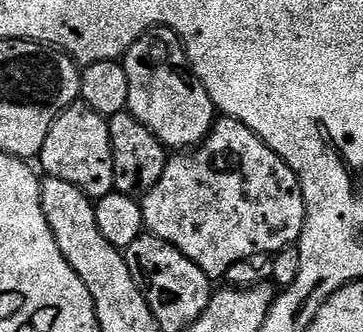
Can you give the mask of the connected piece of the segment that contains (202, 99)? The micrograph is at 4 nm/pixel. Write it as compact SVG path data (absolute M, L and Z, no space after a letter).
M156 27L147 33L142 33L133 43L133 47L129 47L129 51L123 54L121 63L125 67L125 75L129 75L129 103L127 109L140 121L145 123L145 127L149 127L149 131L153 131L157 135L157 139L162 145L167 146L171 151L191 151L202 145L204 139L211 134L211 128L215 126L217 120L217 110L213 99L209 99L209 91L205 91L205 87L195 77L195 73L191 70L191 65L187 61L187 52L183 49L183 43L179 36L172 29Z

